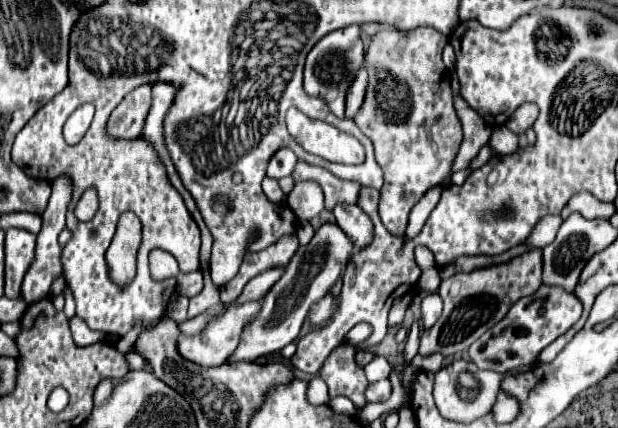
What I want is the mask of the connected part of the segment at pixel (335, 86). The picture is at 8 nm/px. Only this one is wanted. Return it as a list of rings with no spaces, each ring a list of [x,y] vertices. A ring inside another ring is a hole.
[[[349,25],[327,33],[317,41],[317,45],[307,55],[305,79],[303,79],[305,93],[323,99],[335,117],[345,117],[345,97],[357,71],[363,67],[363,57],[365,51],[363,51],[359,25]]]

